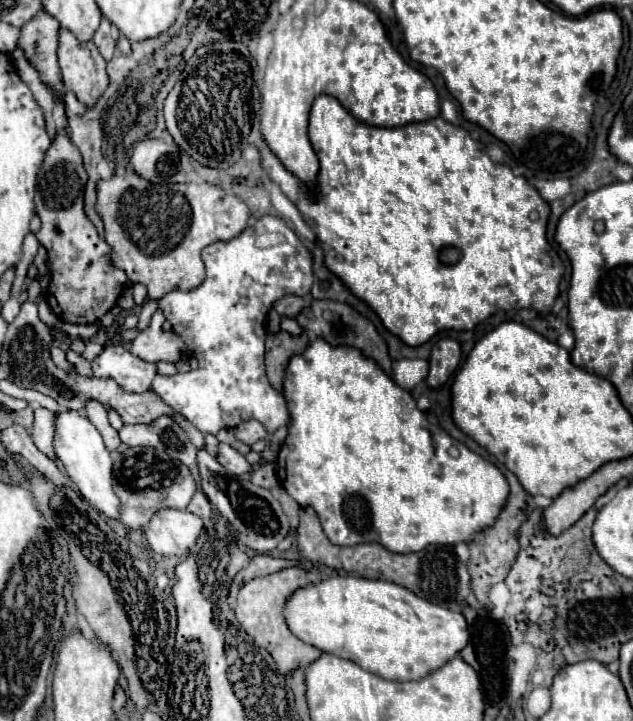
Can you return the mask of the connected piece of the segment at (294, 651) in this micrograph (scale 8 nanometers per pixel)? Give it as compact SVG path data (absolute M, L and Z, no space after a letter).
M285 568L273 576L261 576L261 578L253 578L251 582L247 582L239 596L237 596L237 608L235 608L235 616L237 620L241 622L241 628L253 636L253 640L267 648L269 654L273 656L273 660L277 662L277 668L281 674L289 674L297 664L311 664L315 658L319 658L321 650L301 642L299 638L295 638L283 616L281 616L281 610L283 610L283 604L285 600L301 586L307 584L307 574L301 570L301 568Z

